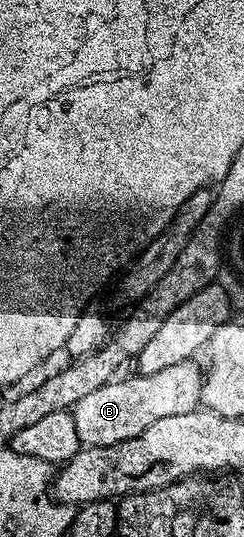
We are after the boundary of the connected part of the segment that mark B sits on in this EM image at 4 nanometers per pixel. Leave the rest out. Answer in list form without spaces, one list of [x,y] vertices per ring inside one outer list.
[[[188,361],[169,365],[169,369],[161,369],[157,373],[148,375],[132,374],[132,379],[116,378],[110,383],[101,385],[101,389],[93,389],[93,393],[88,393],[86,397],[81,397],[71,408],[72,423],[75,426],[75,433],[83,447],[108,447],[117,445],[126,439],[137,437],[153,421],[161,421],[161,417],[177,417],[177,413],[189,413],[200,406],[203,394],[203,376],[198,362]]]

